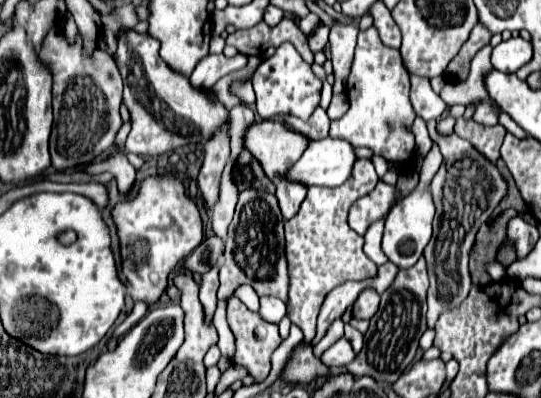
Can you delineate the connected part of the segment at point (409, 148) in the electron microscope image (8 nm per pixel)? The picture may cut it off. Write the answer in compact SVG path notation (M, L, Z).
M375 27L359 31L355 59L347 79L349 111L341 119L331 121L329 137L347 139L355 147L369 147L375 155L393 163L411 163L415 155L415 137L411 127L417 115L411 105L409 91L409 73L403 67L399 51L383 45Z

